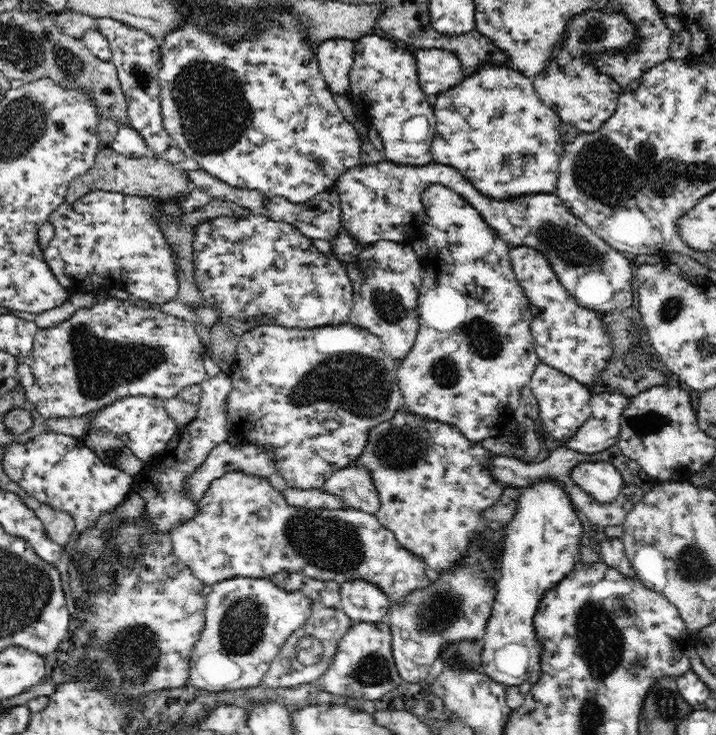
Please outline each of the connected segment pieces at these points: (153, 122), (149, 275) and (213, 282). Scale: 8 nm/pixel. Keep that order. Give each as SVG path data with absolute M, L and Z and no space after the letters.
M98 18L96 22L97 30L103 33L106 41L109 42L111 60L116 64L120 86L127 96L128 117L126 120L128 125L142 135L151 155L166 152L167 148L173 144L164 128L161 114L159 40L140 29L129 27L111 18Z
M92 190L88 194L84 194L71 203L62 203L51 215L48 215L48 222L54 226L54 237L49 241L48 247L43 250L43 255L47 261L47 265L51 268L51 271L55 273L57 281L67 289L68 292L73 294L92 294L98 295L98 292L103 292L105 289L126 289L131 295L140 300L149 300L153 304L166 304L166 302L174 301L178 299L177 292L179 288L178 275L176 275L176 254L174 254L174 249L170 247L164 233L162 232L162 227L158 221L159 214L169 214L169 216L182 216L186 212L182 209L182 198L170 198L168 200L161 200L154 197L141 197L136 195L125 195L121 192L106 192L104 190Z
M251 212L244 218L236 218L232 216L216 216L206 221L200 222L193 228L193 278L196 286L200 289L201 298L204 298L206 304L214 304L215 308L220 310L220 321L224 322L224 326L230 327L232 332L238 336L245 332L250 332L253 328L262 325L276 325L286 328L316 328L323 326L334 326L340 323L348 323L352 321L352 309L354 304L354 289L352 281L348 276L347 269L332 254L320 252L311 239L304 236L296 227L291 224L276 222L270 219L265 213Z

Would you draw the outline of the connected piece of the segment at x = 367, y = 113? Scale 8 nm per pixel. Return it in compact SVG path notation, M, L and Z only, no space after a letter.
M377 31L355 39L353 46L355 54L349 75L348 100L358 118L378 132L385 160L417 167L432 163L435 110L433 101L420 86L415 54L398 48L389 37Z

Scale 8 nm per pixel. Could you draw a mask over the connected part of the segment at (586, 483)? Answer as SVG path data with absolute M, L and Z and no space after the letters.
M586 460L571 470L572 480L582 487L600 504L614 502L622 490L620 471L606 461Z

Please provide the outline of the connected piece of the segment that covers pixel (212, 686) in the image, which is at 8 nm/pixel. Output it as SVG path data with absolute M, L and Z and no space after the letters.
M235 577L211 585L205 592L205 622L200 640L191 654L189 682L198 689L212 693L237 692L242 688L261 686L265 672L281 652L282 645L292 632L306 624L310 618L312 601L304 592L287 592L279 588L271 578Z

